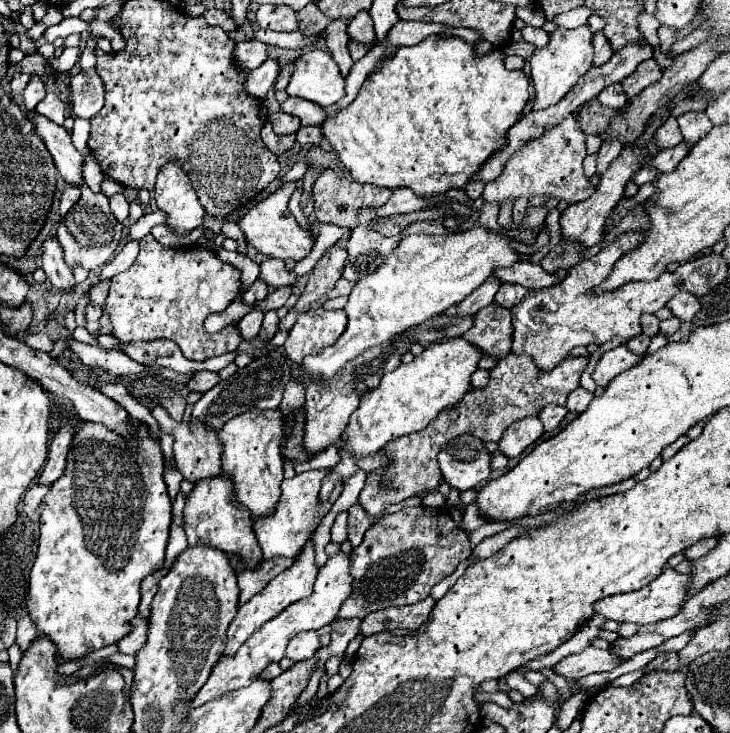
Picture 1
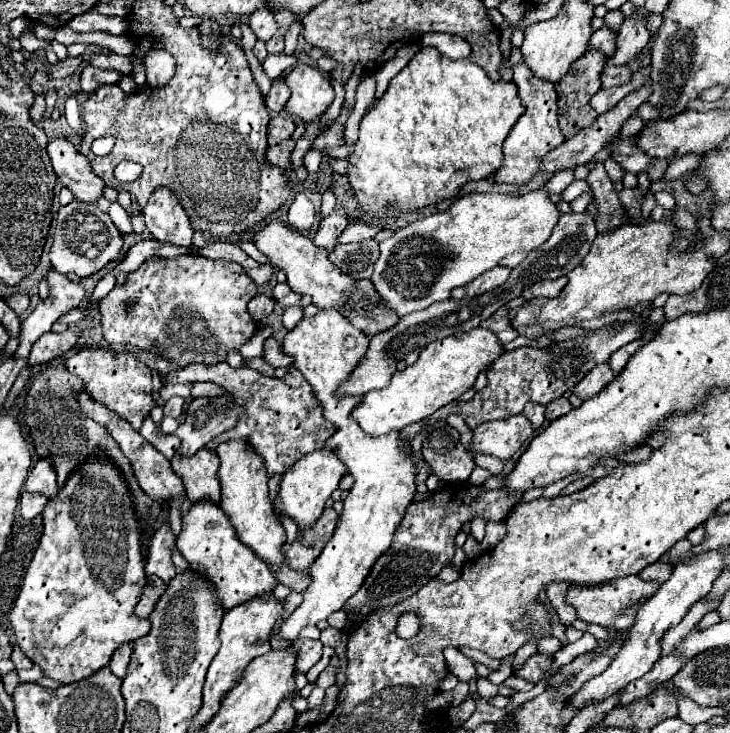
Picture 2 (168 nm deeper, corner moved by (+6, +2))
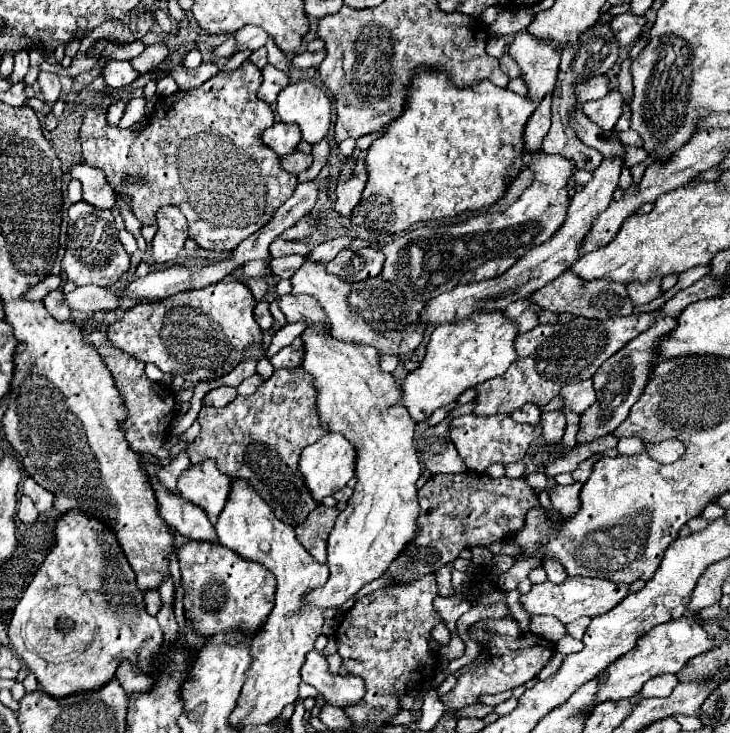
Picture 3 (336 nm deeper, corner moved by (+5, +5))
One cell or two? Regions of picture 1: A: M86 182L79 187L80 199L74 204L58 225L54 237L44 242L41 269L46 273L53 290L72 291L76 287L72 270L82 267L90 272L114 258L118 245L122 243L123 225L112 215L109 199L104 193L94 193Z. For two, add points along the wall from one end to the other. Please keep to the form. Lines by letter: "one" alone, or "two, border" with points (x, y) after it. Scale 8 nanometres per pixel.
A: two, border (55, 235), (61, 247), (63, 260), (72, 269)

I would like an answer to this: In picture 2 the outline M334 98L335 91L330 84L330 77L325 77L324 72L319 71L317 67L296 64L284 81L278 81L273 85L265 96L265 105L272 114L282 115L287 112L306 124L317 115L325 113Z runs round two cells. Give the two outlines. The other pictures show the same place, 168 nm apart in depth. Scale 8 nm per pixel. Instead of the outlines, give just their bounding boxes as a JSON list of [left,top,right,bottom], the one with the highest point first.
[[285,64,335,124],[265,81,291,115]]

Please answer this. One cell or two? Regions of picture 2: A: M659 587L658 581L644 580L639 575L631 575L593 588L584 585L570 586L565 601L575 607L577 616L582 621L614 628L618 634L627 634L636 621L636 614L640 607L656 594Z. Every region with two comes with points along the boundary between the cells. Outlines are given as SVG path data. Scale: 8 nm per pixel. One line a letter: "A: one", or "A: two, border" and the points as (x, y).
A: one

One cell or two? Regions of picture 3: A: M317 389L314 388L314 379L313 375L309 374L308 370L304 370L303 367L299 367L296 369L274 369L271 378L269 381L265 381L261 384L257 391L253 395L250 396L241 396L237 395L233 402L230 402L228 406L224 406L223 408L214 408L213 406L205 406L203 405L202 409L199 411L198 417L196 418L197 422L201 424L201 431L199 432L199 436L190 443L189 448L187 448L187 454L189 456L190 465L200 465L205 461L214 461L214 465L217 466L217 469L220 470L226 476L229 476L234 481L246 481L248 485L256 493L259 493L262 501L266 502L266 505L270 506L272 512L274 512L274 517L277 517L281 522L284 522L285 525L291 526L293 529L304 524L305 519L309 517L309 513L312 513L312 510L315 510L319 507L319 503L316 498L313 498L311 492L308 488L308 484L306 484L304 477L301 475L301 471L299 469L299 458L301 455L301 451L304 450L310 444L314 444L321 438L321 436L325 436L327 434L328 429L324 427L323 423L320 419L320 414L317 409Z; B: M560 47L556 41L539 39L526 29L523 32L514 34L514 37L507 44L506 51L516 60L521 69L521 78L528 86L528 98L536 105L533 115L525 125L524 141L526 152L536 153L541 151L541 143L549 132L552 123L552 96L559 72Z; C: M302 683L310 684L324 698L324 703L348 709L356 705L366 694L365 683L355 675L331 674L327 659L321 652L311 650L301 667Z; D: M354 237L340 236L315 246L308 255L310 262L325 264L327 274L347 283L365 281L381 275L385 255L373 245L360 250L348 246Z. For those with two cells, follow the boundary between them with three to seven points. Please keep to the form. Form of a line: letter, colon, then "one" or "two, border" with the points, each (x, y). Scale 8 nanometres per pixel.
A: one
B: one
C: one
D: two, border (347, 247), (341, 249), (325, 265)

